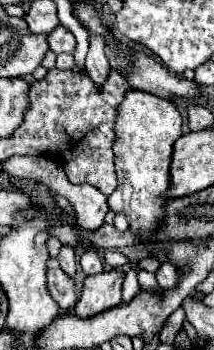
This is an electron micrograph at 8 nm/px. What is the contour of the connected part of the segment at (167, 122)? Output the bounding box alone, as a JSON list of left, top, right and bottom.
[108,91,182,239]

